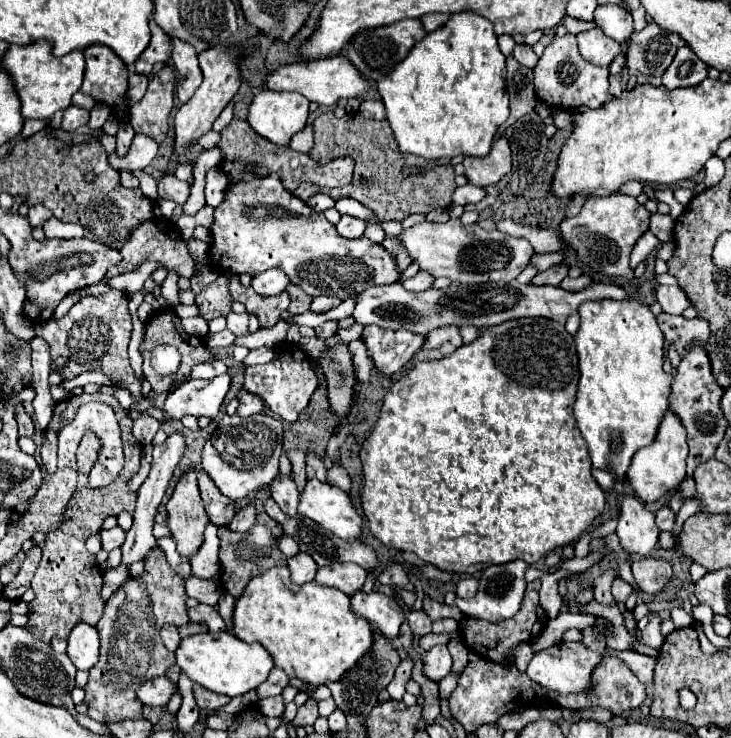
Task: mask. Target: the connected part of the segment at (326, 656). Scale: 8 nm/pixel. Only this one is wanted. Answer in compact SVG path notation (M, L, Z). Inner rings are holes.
M287 567L269 569L249 581L245 593L235 603L235 635L245 643L261 643L275 661L275 667L283 669L289 677L297 677L309 685L325 685L329 681L339 681L349 669L353 669L363 655L373 649L373 629L367 621L355 617L349 611L349 597L343 591L323 587L317 583L291 583Z

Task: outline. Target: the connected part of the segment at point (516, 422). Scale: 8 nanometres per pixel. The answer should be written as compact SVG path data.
M511 319L495 327L487 327L473 343L461 345L449 357L439 361L417 363L405 377L401 377L385 395L381 415L373 433L365 439L359 453L363 463L365 485L361 491L361 507L369 521L371 533L385 543L401 551L415 553L425 563L437 565L447 573L477 573L489 565L503 565L513 559L523 559L529 565L543 559L557 547L577 541L591 521L605 507L605 493L591 475L591 459L585 447L585 441L579 433L579 427L573 419L573 401L579 383L579 359L575 349L575 339L567 333L565 325L559 325L551 319Z

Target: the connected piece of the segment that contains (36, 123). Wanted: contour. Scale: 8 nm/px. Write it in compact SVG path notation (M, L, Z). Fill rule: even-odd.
M27 119L25 121L25 125L23 125L23 131L21 131L21 137L31 137L31 135L35 135L37 131L41 131L41 129L45 129L45 121L39 121L39 119Z

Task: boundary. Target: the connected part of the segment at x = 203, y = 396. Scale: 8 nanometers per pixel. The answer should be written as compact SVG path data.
M225 373L211 380L191 379L171 391L165 399L163 413L169 419L183 419L185 415L195 417L217 417L223 399L231 387L231 375Z

